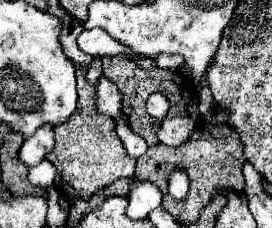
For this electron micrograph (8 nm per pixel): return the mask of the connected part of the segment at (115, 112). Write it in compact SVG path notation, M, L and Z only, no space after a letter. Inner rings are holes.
M100 77L96 87L98 87L98 99L96 99L98 111L108 117L122 117L122 111L120 111L122 99L120 99L118 87L106 77Z

